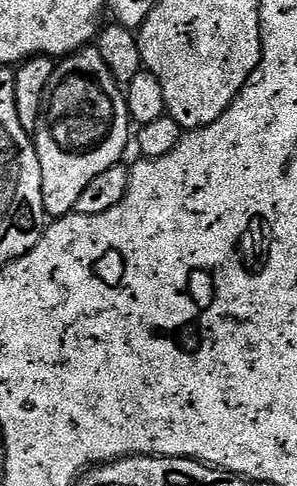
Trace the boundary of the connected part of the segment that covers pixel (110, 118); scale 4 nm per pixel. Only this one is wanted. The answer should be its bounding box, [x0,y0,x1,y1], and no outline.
[35,47,131,219]

